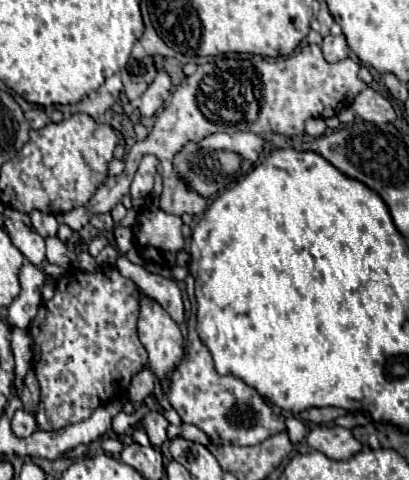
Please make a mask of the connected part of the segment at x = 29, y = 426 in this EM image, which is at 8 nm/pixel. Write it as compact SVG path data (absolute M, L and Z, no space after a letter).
M16 410L16 414L12 416L12 432L20 438L30 436L34 430L38 430L34 414L26 412L26 410Z

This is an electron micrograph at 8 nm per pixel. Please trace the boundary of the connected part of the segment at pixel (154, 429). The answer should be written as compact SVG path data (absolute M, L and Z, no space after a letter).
M150 412L144 420L140 420L140 424L144 426L144 430L146 430L148 438L150 438L150 444L154 448L160 448L164 442L168 442L166 432L168 432L170 422L160 412Z

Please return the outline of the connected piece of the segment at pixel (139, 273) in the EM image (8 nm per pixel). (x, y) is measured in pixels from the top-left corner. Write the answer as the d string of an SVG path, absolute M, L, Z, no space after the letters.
M120 256L116 260L116 268L126 278L132 278L148 298L156 300L172 316L174 322L180 324L184 320L182 292L180 292L178 282L174 278L164 278L160 274L148 272L144 266L130 262L126 256Z

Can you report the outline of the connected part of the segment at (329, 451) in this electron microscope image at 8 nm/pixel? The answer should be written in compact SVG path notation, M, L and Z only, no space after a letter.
M318 426L308 434L306 442L310 448L326 454L332 460L348 460L362 450L362 444L352 436L352 432L340 426Z

